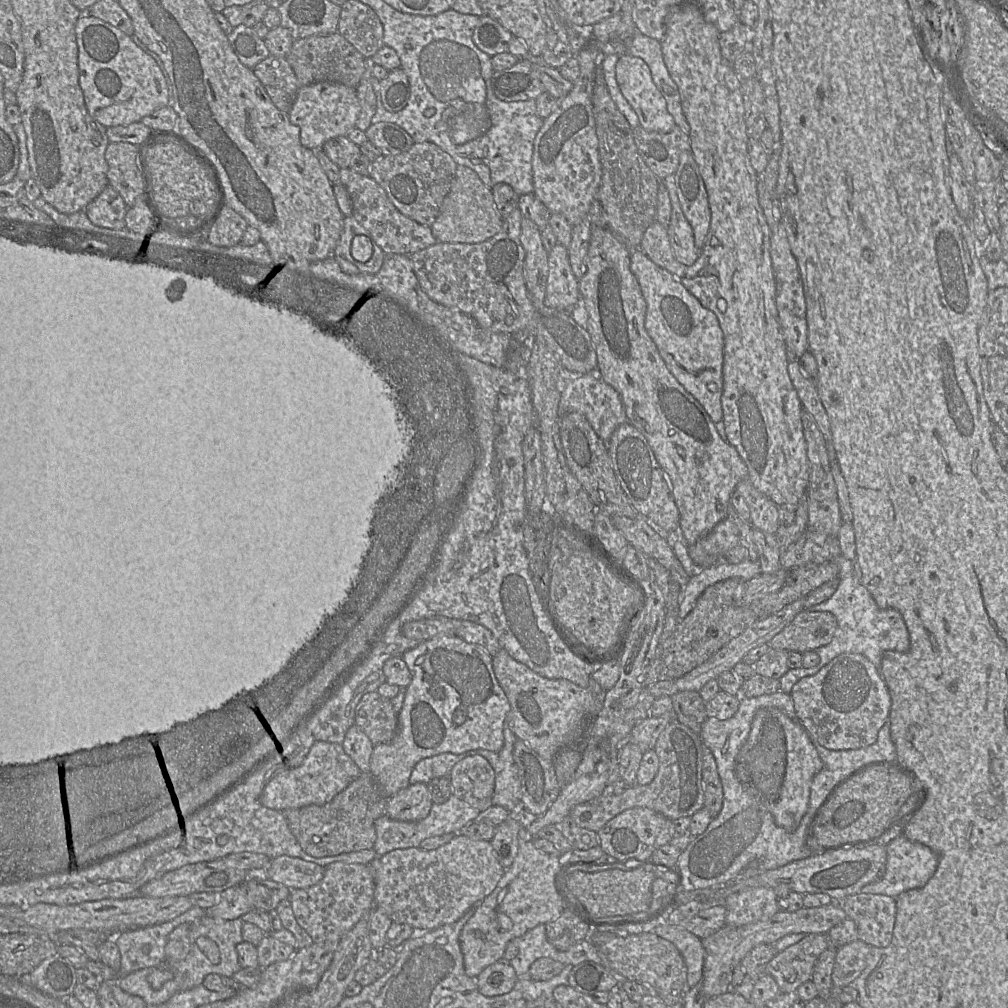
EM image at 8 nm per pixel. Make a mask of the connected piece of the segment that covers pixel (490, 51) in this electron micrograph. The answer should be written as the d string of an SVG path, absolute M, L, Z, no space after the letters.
M482 16L474 29L475 45L490 57L508 52L508 45L514 36L496 20Z

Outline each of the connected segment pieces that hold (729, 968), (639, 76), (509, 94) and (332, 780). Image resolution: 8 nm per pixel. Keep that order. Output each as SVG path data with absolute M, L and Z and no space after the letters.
M837 901L812 908L801 908L796 911L779 910L764 921L746 925L724 925L721 929L702 939L705 950L702 985L707 998L725 993L732 989L731 978L733 970L741 965L743 958L760 944L774 944L780 938L793 933L828 933L835 925L846 919L846 913L837 904Z
M620 55L616 63L616 80L642 128L668 133L675 127L665 98L653 82L649 66L641 58Z
M527 60L518 61L508 69L494 71L491 78L495 96L505 102L536 100L545 88Z
M316 741L306 757L277 771L265 786L260 803L268 808L284 811L308 805L324 805L343 791L361 770L343 749L342 744Z

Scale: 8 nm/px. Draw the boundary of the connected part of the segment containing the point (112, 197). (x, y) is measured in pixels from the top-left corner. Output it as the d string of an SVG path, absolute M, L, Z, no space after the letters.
M107 185L85 208L89 220L97 226L109 229L125 228L125 214L128 206L123 197Z

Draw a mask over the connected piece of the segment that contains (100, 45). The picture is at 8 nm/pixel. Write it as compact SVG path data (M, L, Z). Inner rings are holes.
M88 12L82 13L77 20L75 33L79 84L86 108L95 120L106 128L129 125L169 105L168 88L161 69L130 36Z

